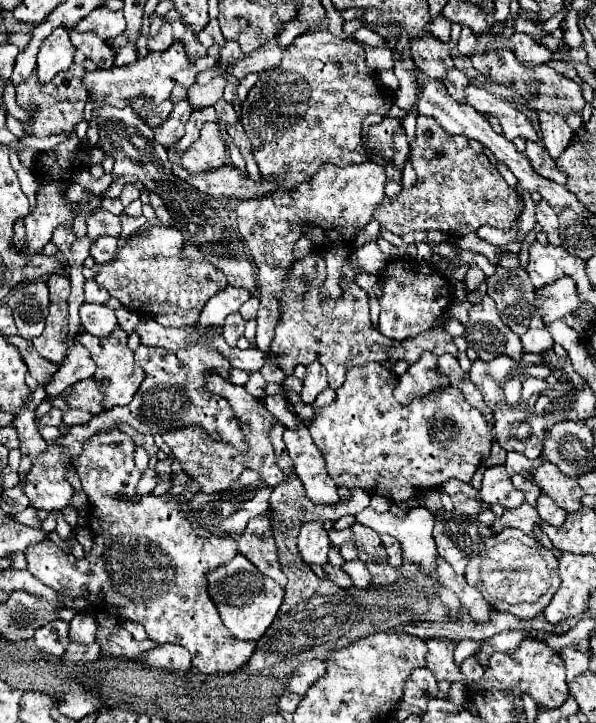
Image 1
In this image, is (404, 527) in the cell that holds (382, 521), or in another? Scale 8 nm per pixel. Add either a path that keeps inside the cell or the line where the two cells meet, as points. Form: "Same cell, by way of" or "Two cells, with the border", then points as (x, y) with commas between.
Same cell, by way of (393, 522)

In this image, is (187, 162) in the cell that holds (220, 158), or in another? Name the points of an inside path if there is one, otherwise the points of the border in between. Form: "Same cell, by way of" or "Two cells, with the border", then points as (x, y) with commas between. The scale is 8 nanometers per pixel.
Same cell, by way of (197, 155)

